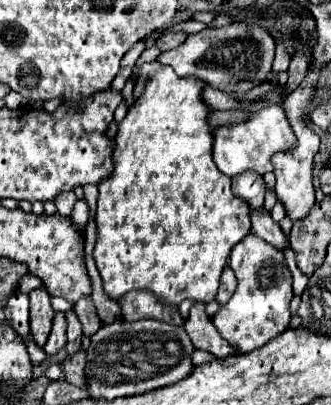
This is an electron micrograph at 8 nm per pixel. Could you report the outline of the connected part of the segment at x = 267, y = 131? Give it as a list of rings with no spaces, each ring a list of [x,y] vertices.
[[[270,103],[270,105],[250,113],[246,121],[232,123],[232,125],[220,125],[214,129],[214,163],[228,177],[238,175],[248,169],[264,175],[266,171],[272,171],[270,157],[276,151],[290,149],[294,145],[294,141],[296,141],[294,131],[290,127],[290,121],[288,121],[284,109],[278,103]]]

